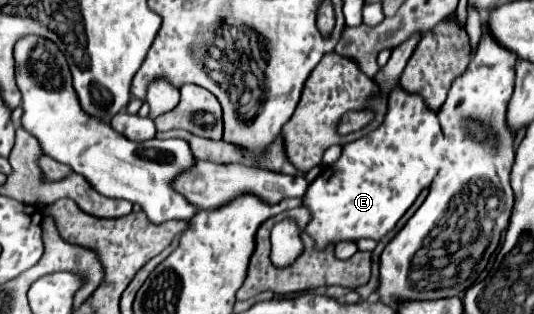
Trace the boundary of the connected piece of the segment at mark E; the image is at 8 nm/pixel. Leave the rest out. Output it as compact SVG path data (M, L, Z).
M396 87L388 97L388 111L384 123L372 133L364 135L358 141L344 145L340 159L334 165L322 169L322 173L308 185L302 205L310 211L310 221L306 233L314 239L318 251L328 245L338 245L340 241L360 241L374 239L380 241L388 231L394 229L398 219L412 207L422 189L430 187L442 163L442 131L438 117L420 95L410 95Z

